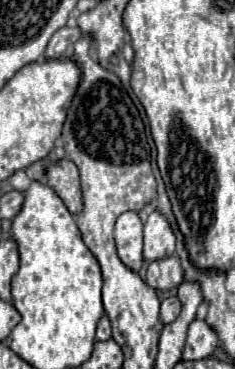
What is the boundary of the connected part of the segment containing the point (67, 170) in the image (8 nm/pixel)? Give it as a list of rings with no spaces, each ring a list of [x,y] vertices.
[[[55,160],[45,166],[47,186],[63,200],[71,214],[77,214],[83,208],[83,196],[79,186],[79,170],[71,160]]]

